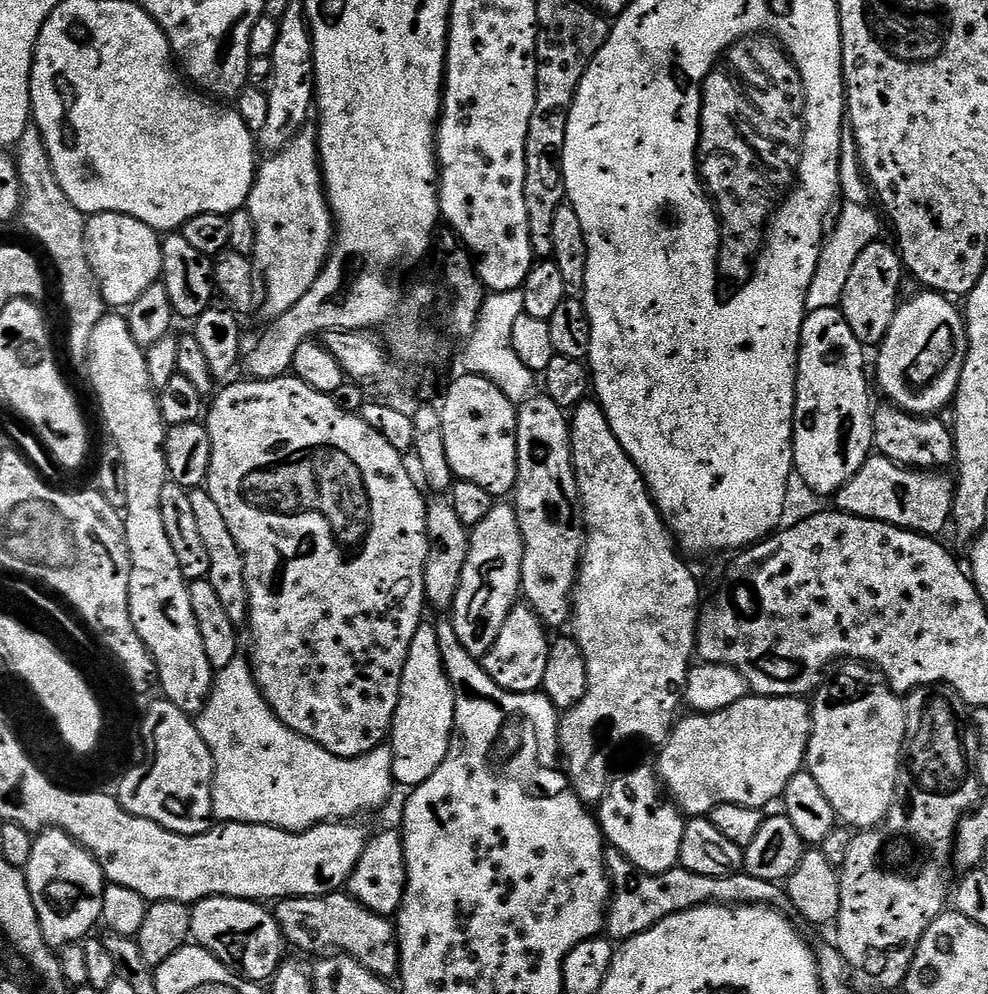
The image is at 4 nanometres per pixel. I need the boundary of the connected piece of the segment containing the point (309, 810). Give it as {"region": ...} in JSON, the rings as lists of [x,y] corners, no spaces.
{"region":[[[247,659],[232,660],[230,666],[215,673],[212,691],[194,723],[216,767],[216,773],[212,776],[212,815],[220,822],[265,824],[287,832],[305,832],[316,824],[340,822],[355,817],[352,816],[355,812],[380,808],[394,789],[391,747],[375,748],[365,756],[335,756],[313,740],[290,730],[272,713],[264,700],[264,695],[252,677],[252,665]]]}

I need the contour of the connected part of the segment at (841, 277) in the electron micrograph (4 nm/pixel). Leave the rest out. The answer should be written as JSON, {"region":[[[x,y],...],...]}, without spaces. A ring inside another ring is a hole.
{"region":[[[843,204],[839,205],[834,223],[827,229],[824,243],[820,245],[818,266],[814,270],[814,278],[806,294],[808,312],[840,307],[842,290],[846,290],[846,282],[850,279],[850,270],[854,267],[854,262],[858,262],[858,254],[862,254],[866,246],[877,243],[879,237],[876,235],[880,232],[880,220],[870,209],[863,208],[860,204]]]}

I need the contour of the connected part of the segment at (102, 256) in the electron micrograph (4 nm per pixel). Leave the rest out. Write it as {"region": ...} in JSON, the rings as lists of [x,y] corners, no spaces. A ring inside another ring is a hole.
{"region":[[[98,212],[89,215],[86,220],[86,242],[88,243],[88,261],[104,296],[104,303],[112,310],[126,310],[150,286],[161,279],[163,270],[162,236],[138,222],[130,214],[121,212]]]}

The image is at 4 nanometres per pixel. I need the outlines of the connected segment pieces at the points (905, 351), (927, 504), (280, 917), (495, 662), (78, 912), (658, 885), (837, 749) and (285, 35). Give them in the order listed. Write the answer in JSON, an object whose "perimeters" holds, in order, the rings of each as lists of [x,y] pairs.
{"perimeters":[[[[931,290],[921,291],[921,296],[916,296],[913,300],[905,299],[903,303],[897,307],[894,314],[894,322],[890,322],[890,330],[886,334],[886,338],[878,345],[880,352],[876,356],[876,372],[874,368],[874,380],[880,383],[880,388],[884,391],[883,399],[901,408],[903,412],[910,412],[914,416],[932,416],[933,414],[940,414],[940,411],[947,409],[952,401],[956,399],[956,391],[958,390],[958,382],[962,378],[962,366],[964,365],[964,355],[968,352],[968,330],[964,323],[964,313],[958,307],[955,308],[953,301],[949,297]]],[[[873,454],[868,461],[858,470],[854,478],[846,481],[840,491],[835,493],[835,507],[842,512],[848,512],[851,516],[861,516],[871,520],[881,520],[887,524],[893,524],[899,528],[906,528],[909,532],[920,532],[923,536],[939,537],[940,531],[949,527],[952,519],[952,498],[954,495],[954,484],[944,474],[933,474],[928,470],[912,471],[901,465],[895,464],[893,460],[887,460],[885,456]]],[[[341,890],[338,892],[332,892],[329,896],[289,896],[287,900],[279,901],[275,905],[274,915],[276,921],[280,924],[280,931],[287,943],[292,944],[304,944],[308,940],[308,936],[316,944],[321,944],[322,947],[328,948],[324,950],[335,950],[337,953],[354,958],[360,965],[366,970],[370,970],[375,976],[382,976],[385,978],[392,978],[397,975],[400,971],[400,942],[396,939],[396,925],[387,916],[380,916],[377,912],[372,912],[366,906],[362,906],[362,902],[358,902],[352,896],[348,895],[347,891]]],[[[527,606],[513,607],[506,622],[502,622],[502,630],[498,630],[498,638],[494,638],[494,646],[482,658],[486,674],[502,690],[507,692],[535,692],[543,685],[546,674],[546,658],[550,636],[546,625],[531,608]]],[[[46,828],[39,833],[33,839],[24,876],[28,879],[28,889],[34,898],[34,906],[42,922],[42,934],[49,948],[59,950],[65,944],[83,941],[91,933],[88,931],[96,923],[101,923],[106,887],[104,868],[69,832]]],[[[627,862],[621,865],[614,872],[614,891],[606,909],[606,932],[616,942],[642,934],[670,914],[690,910],[700,904],[767,904],[777,910],[783,909],[786,904],[786,892],[779,883],[754,878],[743,870],[732,876],[707,876],[677,866],[650,876],[637,872]]],[[[889,688],[886,692],[868,692],[860,704],[844,704],[844,708],[836,708],[832,700],[820,700],[820,704],[810,704],[810,715],[812,733],[808,739],[806,771],[814,778],[814,782],[818,782],[822,794],[826,794],[826,802],[830,802],[837,817],[849,829],[876,827],[890,810],[896,793],[896,779],[906,734],[905,701]]],[[[292,2],[286,16],[278,21],[278,42],[272,51],[272,78],[266,89],[268,93],[268,113],[266,126],[258,133],[258,148],[261,153],[280,152],[285,144],[304,131],[309,123],[308,115],[314,112],[316,94],[316,71],[314,70],[314,46],[312,30],[308,27],[308,13],[303,3]]]]}

